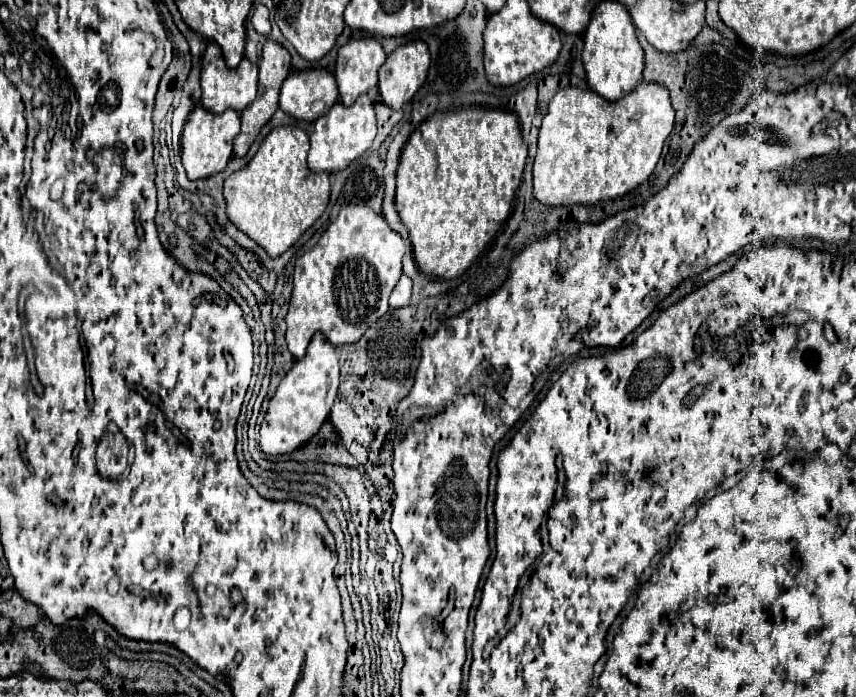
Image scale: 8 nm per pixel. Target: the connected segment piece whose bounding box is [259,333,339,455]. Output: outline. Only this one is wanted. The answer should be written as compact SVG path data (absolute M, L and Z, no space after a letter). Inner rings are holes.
M315 333L307 355L295 361L291 371L279 383L275 395L269 401L269 409L261 423L259 447L269 455L285 455L307 443L327 421L339 387L339 357L335 345L331 345L323 333Z

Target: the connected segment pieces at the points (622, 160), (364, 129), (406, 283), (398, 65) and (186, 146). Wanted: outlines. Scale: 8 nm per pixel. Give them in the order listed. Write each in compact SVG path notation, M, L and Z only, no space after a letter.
M639 83L629 95L617 103L605 101L591 89L565 87L549 103L549 111L539 129L537 155L533 163L533 193L543 205L595 205L627 195L653 173L665 139L673 129L675 111L669 101L669 91L659 83Z
M361 95L351 107L343 103L335 103L327 115L321 115L313 123L313 133L311 133L311 149L307 157L307 165L311 171L325 171L325 173L335 173L345 169L351 161L359 159L373 143L377 133L377 121L375 121L375 111L373 103L367 95Z
M401 275L399 283L395 285L391 297L389 297L389 307L391 309L401 309L405 305L409 305L411 299L411 279L407 275Z
M411 41L397 47L379 71L381 101L401 109L425 83L429 71L429 49L425 41Z
M197 105L195 111L189 115L183 135L181 135L181 159L183 159L187 177L191 181L199 181L215 173L221 173L227 167L229 159L233 157L231 143L237 137L237 133L239 133L239 113L237 111L225 111L221 115L215 115L207 111L205 107Z

